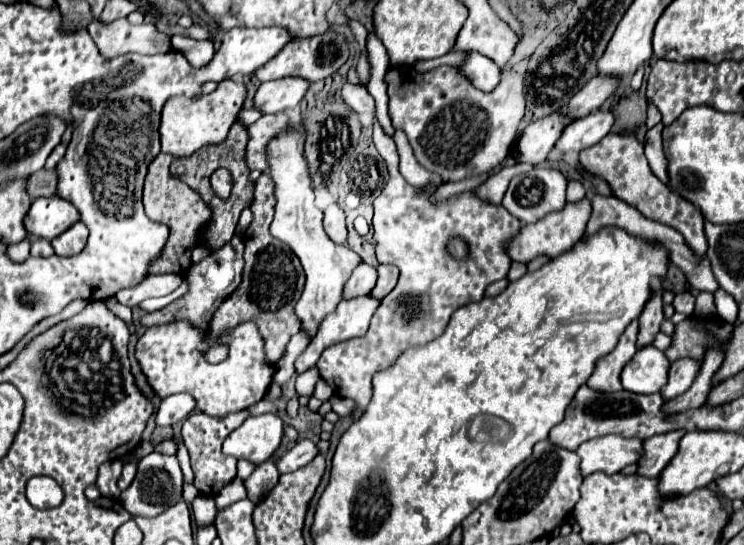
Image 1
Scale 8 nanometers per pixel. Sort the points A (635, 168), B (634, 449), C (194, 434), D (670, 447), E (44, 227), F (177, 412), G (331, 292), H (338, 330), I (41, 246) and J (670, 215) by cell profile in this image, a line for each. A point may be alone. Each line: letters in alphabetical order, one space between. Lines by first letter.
A J
B
C
D
E
F
G
H
I

